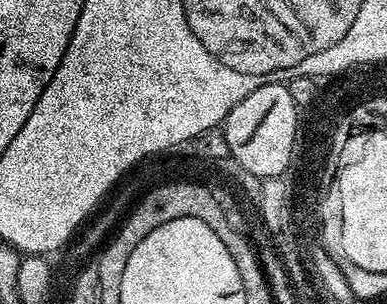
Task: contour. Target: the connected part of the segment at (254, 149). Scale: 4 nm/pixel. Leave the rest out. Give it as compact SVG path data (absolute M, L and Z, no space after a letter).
M274 82L249 92L249 96L238 102L221 123L223 138L227 141L227 150L232 154L234 165L261 174L282 170L290 154L296 112L297 106L286 85Z

